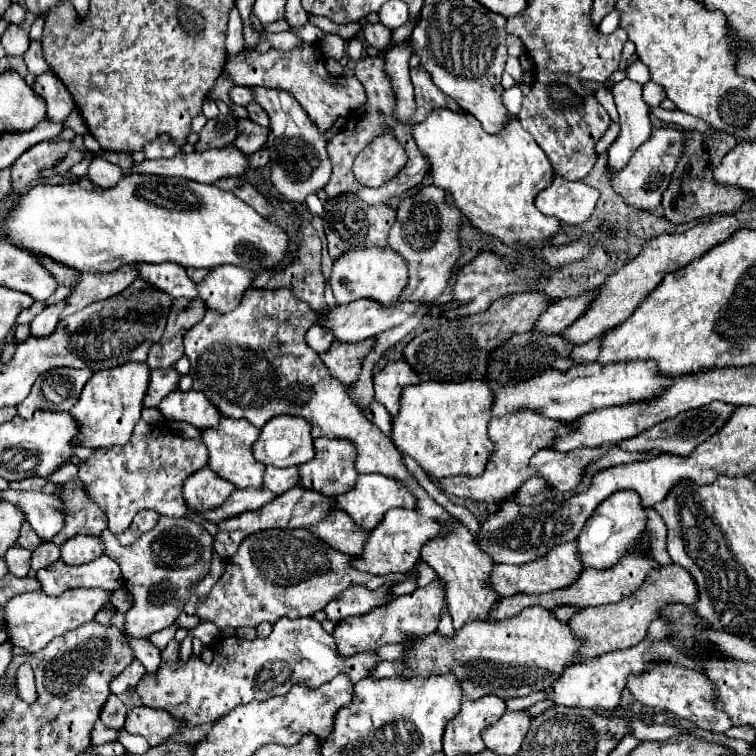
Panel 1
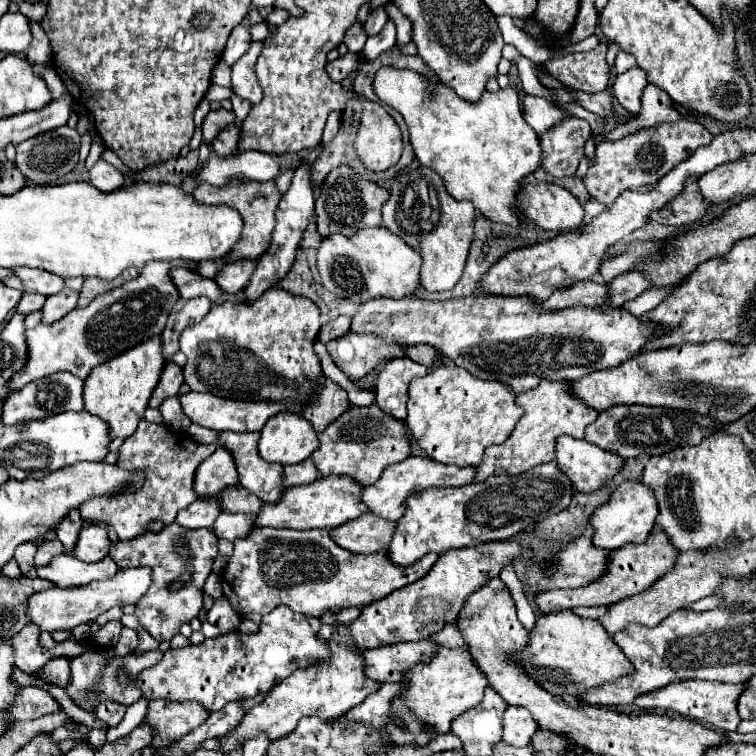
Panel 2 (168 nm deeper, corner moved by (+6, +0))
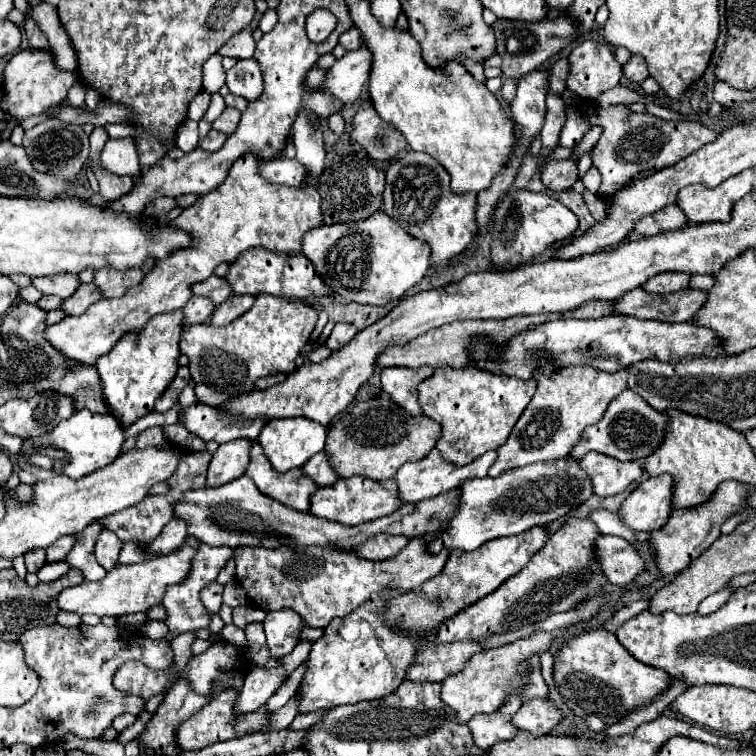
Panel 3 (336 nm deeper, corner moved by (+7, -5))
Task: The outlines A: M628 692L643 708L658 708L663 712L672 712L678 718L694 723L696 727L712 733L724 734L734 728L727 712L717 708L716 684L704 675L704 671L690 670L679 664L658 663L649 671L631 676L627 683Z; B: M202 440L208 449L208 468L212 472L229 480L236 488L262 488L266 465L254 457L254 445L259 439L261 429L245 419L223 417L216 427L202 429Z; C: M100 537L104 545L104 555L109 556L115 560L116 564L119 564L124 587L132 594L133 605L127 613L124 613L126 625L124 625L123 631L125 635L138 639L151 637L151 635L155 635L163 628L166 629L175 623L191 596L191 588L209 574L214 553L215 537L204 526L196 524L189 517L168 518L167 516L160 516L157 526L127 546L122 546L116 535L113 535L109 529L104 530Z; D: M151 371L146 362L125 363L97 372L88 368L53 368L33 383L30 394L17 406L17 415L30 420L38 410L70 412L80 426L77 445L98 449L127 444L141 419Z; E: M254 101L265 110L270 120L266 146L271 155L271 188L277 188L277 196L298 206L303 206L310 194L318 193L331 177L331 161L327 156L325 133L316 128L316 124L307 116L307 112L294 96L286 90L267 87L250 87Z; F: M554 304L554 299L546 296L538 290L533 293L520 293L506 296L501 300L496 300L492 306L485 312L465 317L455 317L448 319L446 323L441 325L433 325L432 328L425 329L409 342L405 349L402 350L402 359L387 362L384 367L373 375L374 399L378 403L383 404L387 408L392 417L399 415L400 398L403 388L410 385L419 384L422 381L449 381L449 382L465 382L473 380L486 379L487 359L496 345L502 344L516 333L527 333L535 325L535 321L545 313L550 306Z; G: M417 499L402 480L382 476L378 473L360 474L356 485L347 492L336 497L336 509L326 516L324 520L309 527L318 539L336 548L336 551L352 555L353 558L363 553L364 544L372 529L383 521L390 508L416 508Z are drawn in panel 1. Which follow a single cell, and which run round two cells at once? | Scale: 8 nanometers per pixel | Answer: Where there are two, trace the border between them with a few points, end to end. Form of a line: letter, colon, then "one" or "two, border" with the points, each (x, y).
A: one
B: one
C: one
D: two, border (94, 372), (84, 384), (78, 400), (70, 411)
E: one
F: two, border (402, 358), (412, 369), (422, 380)
G: two, border (337, 508), (342, 509), (359, 526), (365, 527), (370, 531)

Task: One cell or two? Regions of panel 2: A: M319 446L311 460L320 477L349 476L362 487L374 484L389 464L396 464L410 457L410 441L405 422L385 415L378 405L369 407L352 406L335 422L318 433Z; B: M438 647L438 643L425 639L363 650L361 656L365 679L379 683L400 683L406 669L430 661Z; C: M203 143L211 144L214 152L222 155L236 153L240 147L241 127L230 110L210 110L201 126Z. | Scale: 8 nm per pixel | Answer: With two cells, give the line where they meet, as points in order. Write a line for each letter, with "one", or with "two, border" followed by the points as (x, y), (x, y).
A: one
B: one
C: two, border (235, 123), (233, 122), (226, 126), (212, 140), (212, 144)

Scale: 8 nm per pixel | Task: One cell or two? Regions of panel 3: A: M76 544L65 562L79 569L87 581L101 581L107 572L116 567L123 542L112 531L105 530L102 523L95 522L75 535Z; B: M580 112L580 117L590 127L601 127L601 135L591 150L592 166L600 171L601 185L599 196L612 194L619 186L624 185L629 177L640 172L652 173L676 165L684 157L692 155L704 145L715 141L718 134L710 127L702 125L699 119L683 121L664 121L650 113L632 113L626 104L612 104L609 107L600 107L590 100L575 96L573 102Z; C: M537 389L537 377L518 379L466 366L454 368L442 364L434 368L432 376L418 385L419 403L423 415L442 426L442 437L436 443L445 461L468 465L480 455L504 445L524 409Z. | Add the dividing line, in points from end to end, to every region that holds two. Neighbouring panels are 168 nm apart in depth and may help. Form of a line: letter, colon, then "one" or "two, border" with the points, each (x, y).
A: two, border (104, 529), (95, 541), (94, 556), (107, 571)
B: one
C: one

